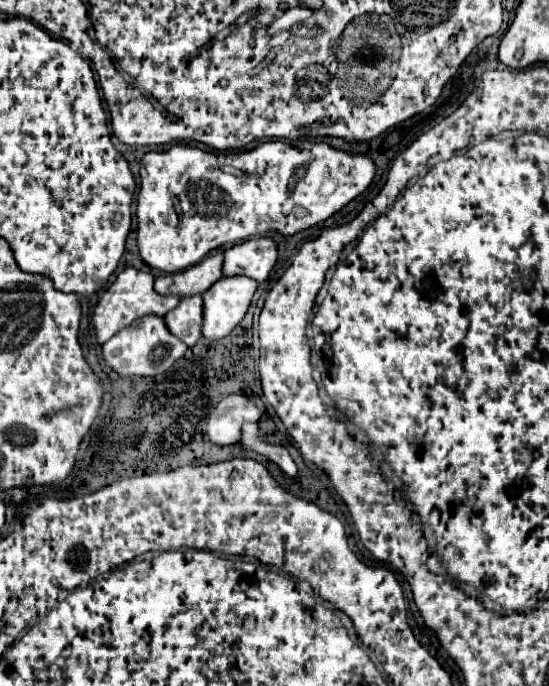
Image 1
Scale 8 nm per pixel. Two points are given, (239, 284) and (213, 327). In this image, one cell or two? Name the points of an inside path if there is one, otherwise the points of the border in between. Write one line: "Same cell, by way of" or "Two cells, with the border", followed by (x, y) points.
Same cell, by way of (228, 295), (216, 304)

